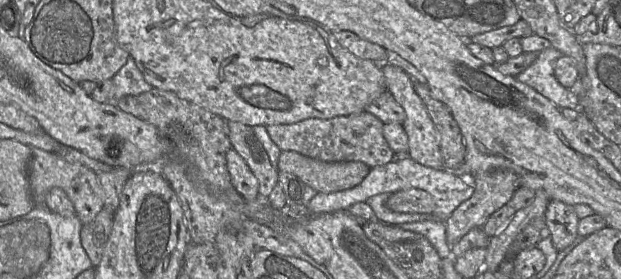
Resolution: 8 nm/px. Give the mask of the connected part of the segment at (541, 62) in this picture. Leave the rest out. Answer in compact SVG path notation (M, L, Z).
M552 46L540 51L536 60L516 79L535 89L559 109L579 109L579 98L574 90L562 86L555 77L555 63L561 56L561 52Z

